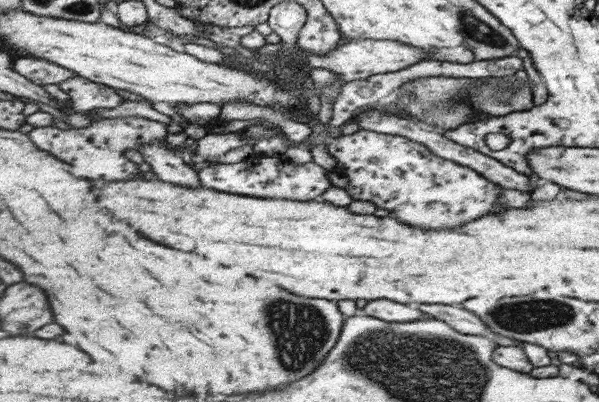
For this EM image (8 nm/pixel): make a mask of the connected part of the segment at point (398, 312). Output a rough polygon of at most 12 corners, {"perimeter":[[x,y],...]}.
{"perimeter":[[369,301],[359,315],[391,323],[411,323],[431,317],[412,304]]}

